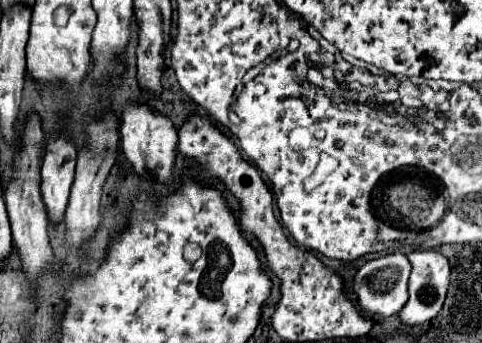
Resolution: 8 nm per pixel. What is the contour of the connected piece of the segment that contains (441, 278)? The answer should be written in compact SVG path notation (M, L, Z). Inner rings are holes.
M415 250L415 252L407 254L407 258L413 266L413 272L409 278L409 300L403 306L403 310L399 312L399 318L401 318L401 322L415 326L415 324L429 322L441 310L441 306L445 302L447 288L449 288L451 266L449 266L447 258L437 250Z

